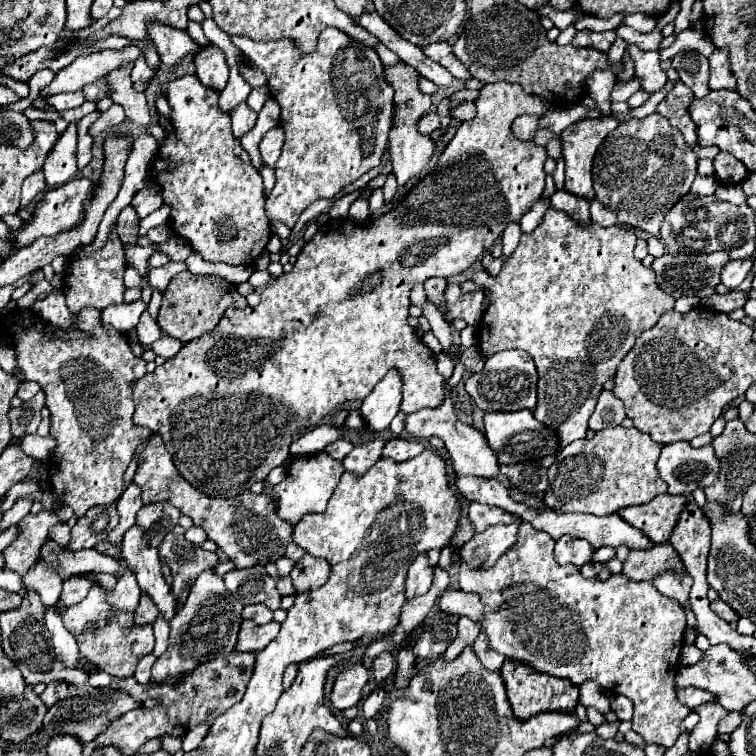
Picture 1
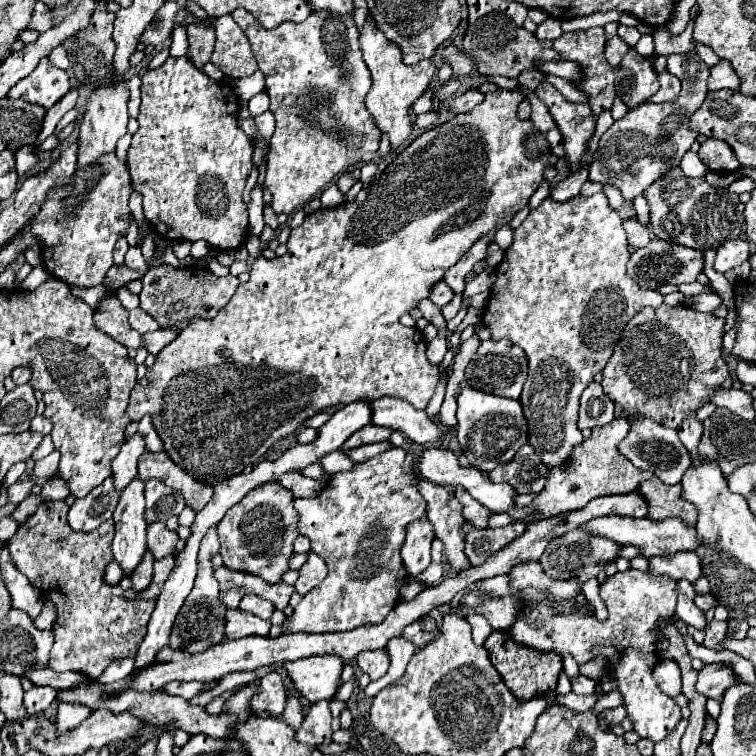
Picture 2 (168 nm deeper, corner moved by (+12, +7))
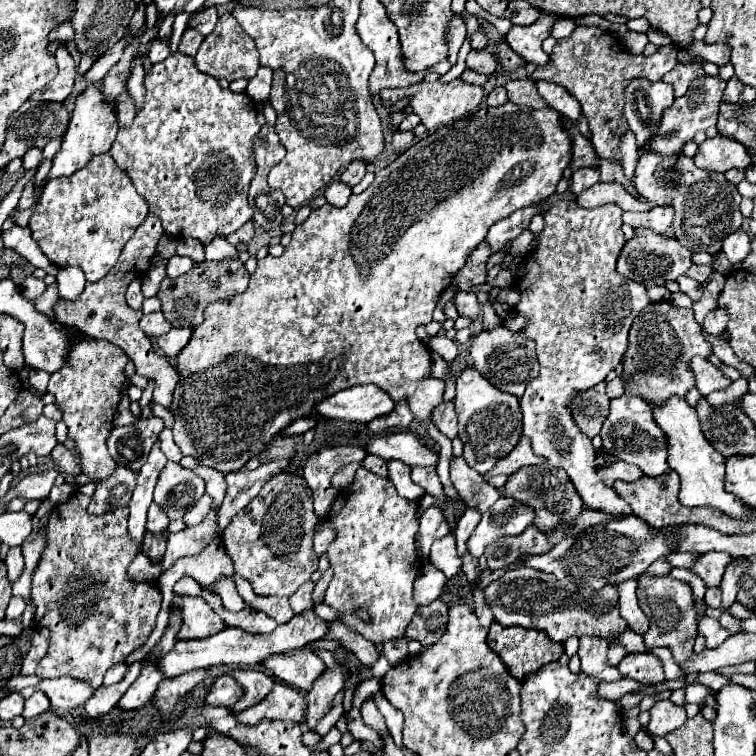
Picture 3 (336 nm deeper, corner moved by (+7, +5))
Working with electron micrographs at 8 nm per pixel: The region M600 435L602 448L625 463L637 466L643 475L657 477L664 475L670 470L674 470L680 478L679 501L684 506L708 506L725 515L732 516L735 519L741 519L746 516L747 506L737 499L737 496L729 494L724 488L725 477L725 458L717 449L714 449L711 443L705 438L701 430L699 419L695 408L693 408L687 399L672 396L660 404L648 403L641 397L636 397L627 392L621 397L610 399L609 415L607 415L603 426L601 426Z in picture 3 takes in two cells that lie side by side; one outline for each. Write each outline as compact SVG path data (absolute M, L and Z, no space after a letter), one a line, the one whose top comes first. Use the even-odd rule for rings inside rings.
M625 392L621 397L611 398L609 415L601 426L600 435L603 439L602 448L610 456L637 466L643 475L657 477L670 471L666 460L667 442L664 431L653 421L650 404L641 397Z
M672 396L660 404L650 403L653 421L664 431L667 464L680 478L679 501L684 506L708 506L735 519L746 516L747 506L724 488L725 458L705 438L695 408L687 399Z

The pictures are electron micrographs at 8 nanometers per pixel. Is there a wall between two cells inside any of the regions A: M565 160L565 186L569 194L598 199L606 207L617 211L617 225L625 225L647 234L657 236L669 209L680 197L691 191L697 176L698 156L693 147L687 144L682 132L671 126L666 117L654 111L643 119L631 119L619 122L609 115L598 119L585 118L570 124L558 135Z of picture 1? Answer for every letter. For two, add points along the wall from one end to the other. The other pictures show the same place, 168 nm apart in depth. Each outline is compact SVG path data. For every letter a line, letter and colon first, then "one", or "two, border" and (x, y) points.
A: two, border (619, 122), (597, 147), (592, 160), (592, 186), (595, 198)

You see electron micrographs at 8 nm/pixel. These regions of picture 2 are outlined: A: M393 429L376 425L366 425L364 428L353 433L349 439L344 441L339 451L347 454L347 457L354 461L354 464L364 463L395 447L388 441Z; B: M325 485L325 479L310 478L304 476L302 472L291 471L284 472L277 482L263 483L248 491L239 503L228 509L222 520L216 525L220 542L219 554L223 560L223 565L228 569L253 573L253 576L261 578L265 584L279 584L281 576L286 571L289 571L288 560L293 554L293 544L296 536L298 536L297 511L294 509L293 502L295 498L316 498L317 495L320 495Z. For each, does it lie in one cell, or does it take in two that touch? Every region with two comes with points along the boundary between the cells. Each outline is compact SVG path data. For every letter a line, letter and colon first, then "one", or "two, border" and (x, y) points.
A: two, border (387, 441), (357, 446), (346, 453)
B: two, border (276, 482), (286, 488), (294, 498)

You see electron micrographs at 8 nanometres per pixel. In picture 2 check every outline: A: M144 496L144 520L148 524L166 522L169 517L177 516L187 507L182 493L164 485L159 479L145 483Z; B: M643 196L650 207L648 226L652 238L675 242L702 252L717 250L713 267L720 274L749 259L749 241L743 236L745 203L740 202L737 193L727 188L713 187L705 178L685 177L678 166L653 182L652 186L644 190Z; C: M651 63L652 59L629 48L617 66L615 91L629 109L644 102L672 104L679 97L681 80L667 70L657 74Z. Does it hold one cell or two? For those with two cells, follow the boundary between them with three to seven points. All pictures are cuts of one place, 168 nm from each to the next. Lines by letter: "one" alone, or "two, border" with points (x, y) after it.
A: one
B: two, border (742, 236), (725, 240), (716, 249)
C: two, border (658, 74), (659, 87), (647, 101)

